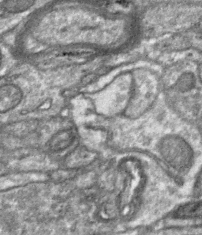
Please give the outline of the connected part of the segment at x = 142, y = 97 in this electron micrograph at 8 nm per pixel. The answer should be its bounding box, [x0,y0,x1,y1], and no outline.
[123,68,160,118]

